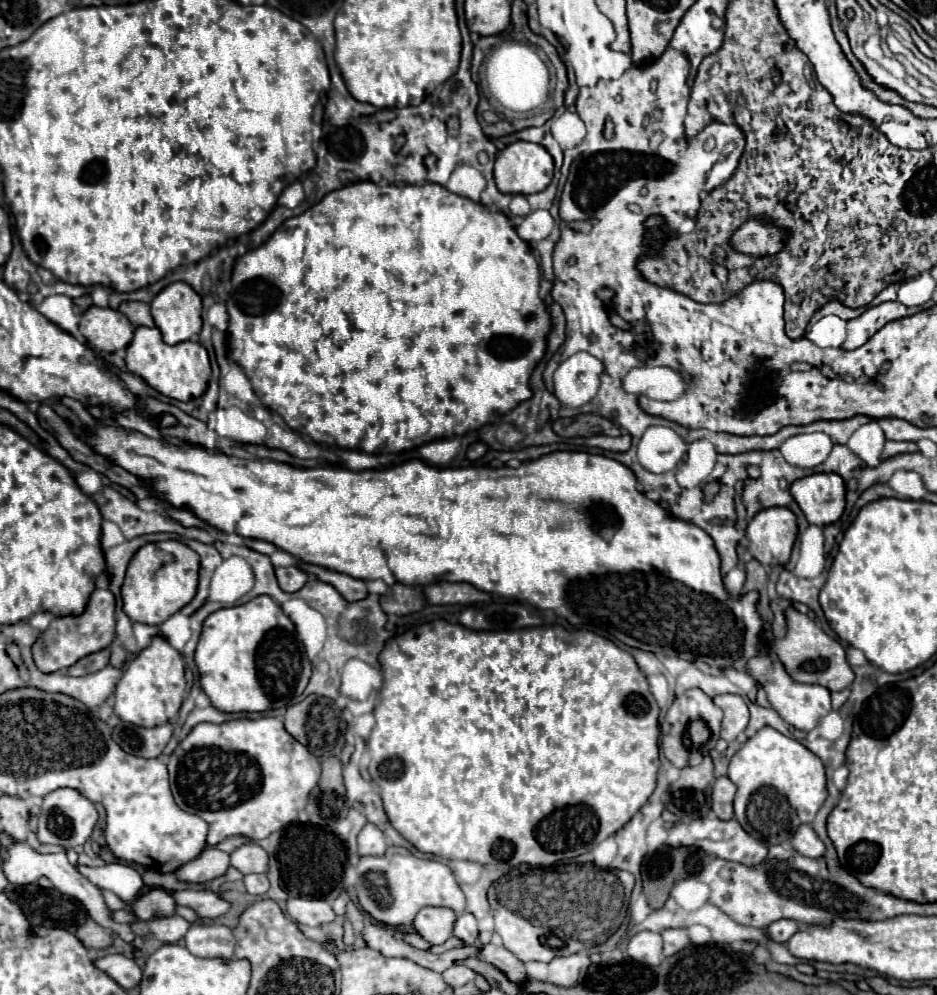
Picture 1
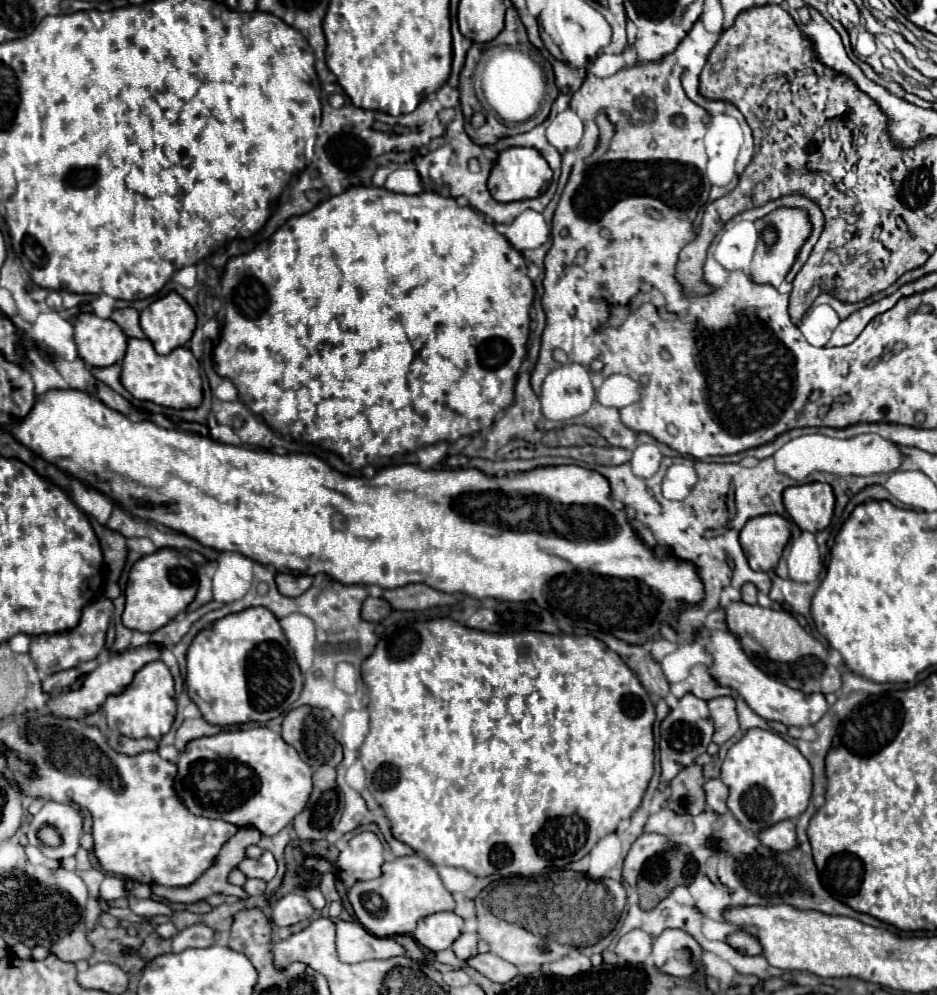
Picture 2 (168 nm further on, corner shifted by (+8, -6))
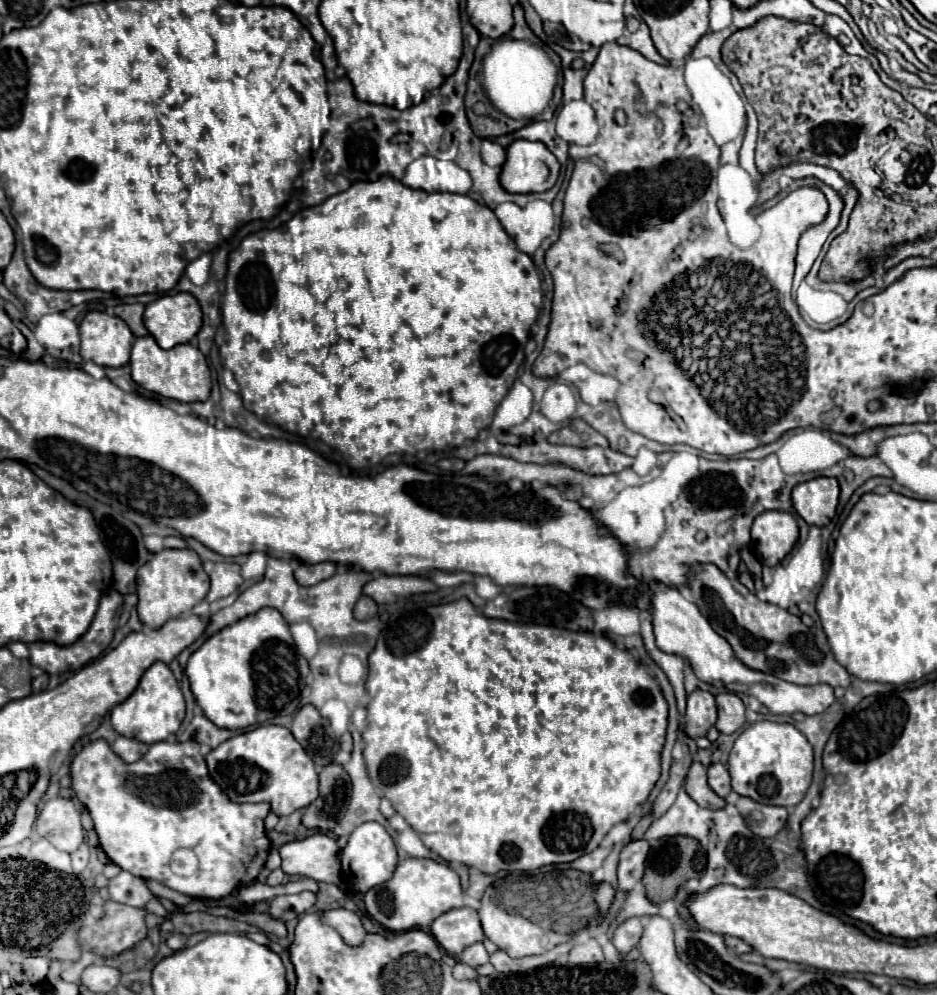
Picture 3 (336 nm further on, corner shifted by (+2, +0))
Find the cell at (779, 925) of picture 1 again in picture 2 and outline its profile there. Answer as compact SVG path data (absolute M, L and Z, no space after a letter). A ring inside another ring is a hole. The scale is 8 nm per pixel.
M738 930L738 932L730 934L726 940L730 942L730 946L734 946L742 954L748 954L748 956L762 954L760 942L756 942L756 936L754 934L748 934L748 930Z

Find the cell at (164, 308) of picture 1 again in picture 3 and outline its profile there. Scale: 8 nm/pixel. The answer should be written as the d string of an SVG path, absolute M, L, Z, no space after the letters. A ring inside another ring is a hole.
M188 292L160 296L146 306L144 324L164 350L176 344L186 344L202 326L200 304Z

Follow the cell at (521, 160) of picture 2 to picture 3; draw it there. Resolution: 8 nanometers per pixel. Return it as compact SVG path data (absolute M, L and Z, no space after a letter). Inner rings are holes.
M514 140L506 152L508 158L502 166L500 184L508 192L546 192L556 184L560 164L542 142Z

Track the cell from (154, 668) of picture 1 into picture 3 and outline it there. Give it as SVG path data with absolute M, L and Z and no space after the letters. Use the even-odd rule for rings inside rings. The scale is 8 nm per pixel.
M154 662L144 672L134 694L112 710L110 722L112 722L112 728L120 736L130 736L132 740L142 740L144 744L156 744L156 742L166 740L180 728L180 724L184 720L184 708L186 708L184 696L180 692L176 678L172 676L170 668L162 662Z

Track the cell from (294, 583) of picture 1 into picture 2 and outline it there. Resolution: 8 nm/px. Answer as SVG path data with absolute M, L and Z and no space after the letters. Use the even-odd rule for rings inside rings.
M276 574L276 586L284 596L300 596L312 584L312 578L306 574Z

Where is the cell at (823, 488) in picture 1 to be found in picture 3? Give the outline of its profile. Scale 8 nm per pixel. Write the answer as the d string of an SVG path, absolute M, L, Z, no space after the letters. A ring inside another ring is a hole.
M814 478L802 482L792 492L794 510L810 524L810 526L826 526L838 506L838 480L834 478Z

